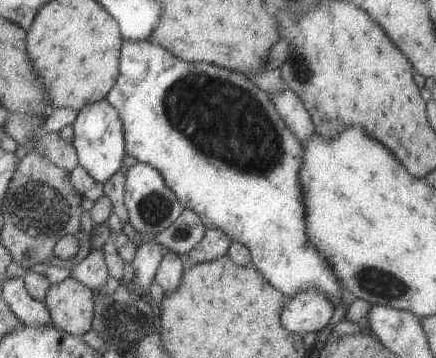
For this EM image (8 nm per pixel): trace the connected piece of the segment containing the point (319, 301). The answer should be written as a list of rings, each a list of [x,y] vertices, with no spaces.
[[[314,288],[284,296],[283,307],[280,313],[282,327],[300,337],[309,331],[320,331],[330,321],[334,311],[327,295]]]

